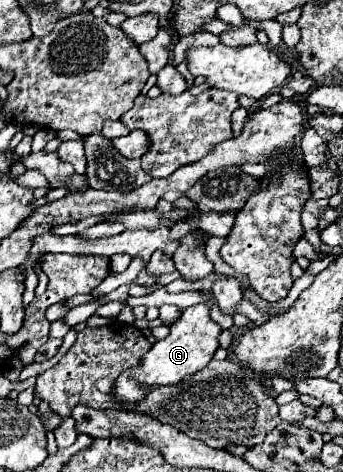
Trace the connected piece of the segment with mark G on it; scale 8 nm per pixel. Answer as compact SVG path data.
M201 303L201 305L193 305L193 307L185 309L183 317L171 325L171 333L165 339L157 341L143 355L141 363L123 371L123 375L117 377L115 387L113 387L115 401L121 405L139 405L147 395L145 387L177 385L183 379L189 379L191 375L195 375L199 369L203 369L211 361L213 353L219 347L219 343L217 343L219 333L221 333L221 327L209 317L207 305Z

